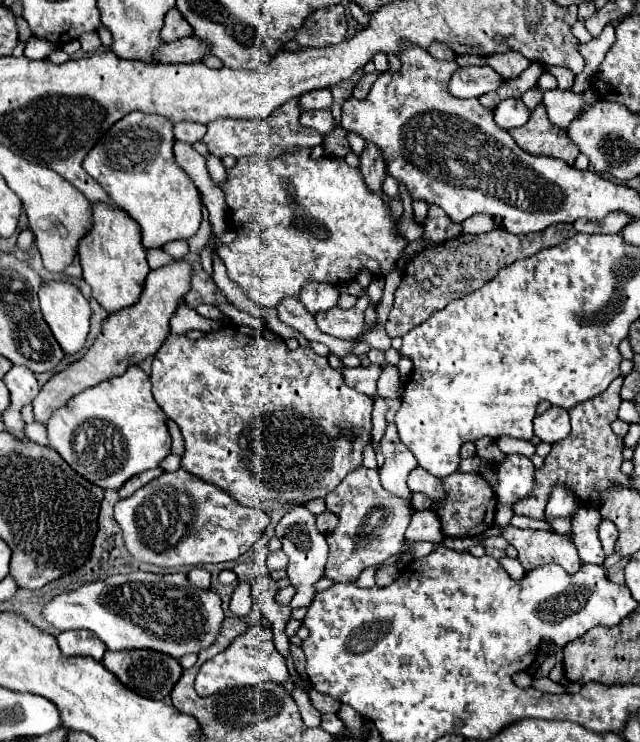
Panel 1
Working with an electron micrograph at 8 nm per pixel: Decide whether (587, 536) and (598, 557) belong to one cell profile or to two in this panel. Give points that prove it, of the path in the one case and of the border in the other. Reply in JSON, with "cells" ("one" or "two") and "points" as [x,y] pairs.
{"cells":"one","points":[[595,559]]}

